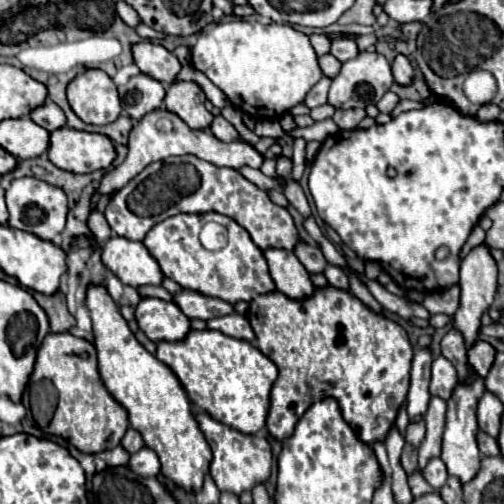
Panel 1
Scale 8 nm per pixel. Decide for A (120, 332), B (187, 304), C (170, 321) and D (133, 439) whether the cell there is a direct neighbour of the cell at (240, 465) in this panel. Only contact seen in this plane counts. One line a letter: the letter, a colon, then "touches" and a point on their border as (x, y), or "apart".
A: touches (205, 439)
B: apart
C: apart
D: apart

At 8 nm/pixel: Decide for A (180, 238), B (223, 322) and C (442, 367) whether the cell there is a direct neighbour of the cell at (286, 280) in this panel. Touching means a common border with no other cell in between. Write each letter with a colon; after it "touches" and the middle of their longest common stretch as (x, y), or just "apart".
A: touches (268, 269)
B: apart
C: apart

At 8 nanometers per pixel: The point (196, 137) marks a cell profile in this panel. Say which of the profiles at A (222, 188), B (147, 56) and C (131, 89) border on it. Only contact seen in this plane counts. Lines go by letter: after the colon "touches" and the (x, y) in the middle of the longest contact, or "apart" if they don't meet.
A: touches (175, 156)
B: apart
C: touches (148, 113)

